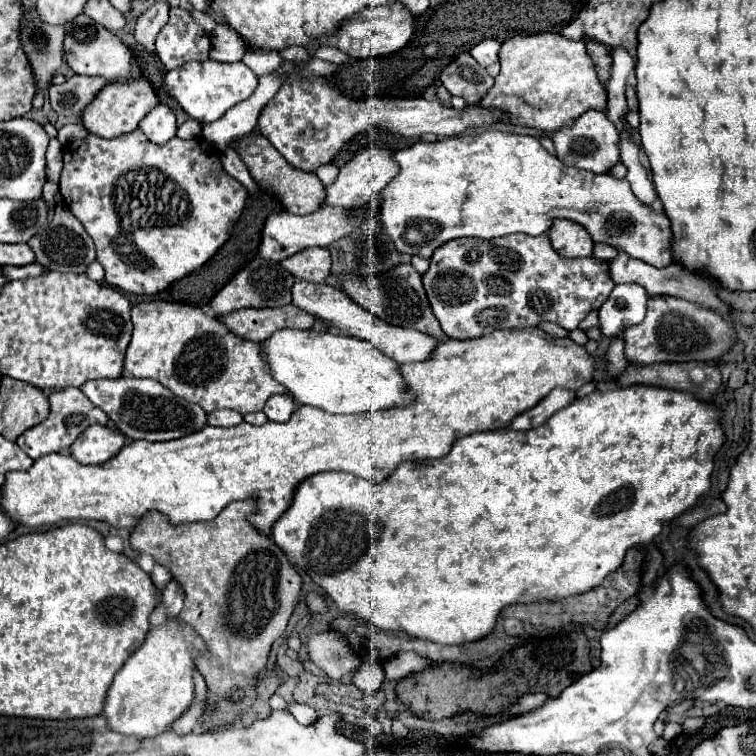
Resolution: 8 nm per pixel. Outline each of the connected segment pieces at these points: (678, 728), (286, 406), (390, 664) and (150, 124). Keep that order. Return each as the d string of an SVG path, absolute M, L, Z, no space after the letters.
M668 719L662 737L664 737L666 741L670 741L670 739L674 739L674 737L680 735L680 733L682 733L682 723L680 723L680 721L672 721L672 719Z
M274 395L264 405L264 415L270 421L288 421L294 411L294 399L288 395Z
M404 651L384 663L384 673L386 673L386 679L400 681L404 677L410 677L410 675L422 671L422 669L428 669L430 665L434 665L434 661L422 657L414 651Z
M158 103L140 123L138 129L156 145L164 145L166 141L170 141L176 135L176 119L174 113Z

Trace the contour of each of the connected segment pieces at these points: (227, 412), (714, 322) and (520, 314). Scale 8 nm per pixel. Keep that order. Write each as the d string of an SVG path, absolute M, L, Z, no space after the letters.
M216 409L208 413L208 419L206 419L206 425L216 425L216 427L232 427L238 423L242 423L242 415L232 409Z
M650 297L646 319L630 329L624 337L624 355L636 367L662 361L716 361L732 347L736 333L718 313L702 309L696 303L678 297Z
M510 235L496 237L490 241L482 239L454 239L446 245L440 245L430 261L430 269L422 275L424 289L430 301L430 307L440 321L442 331L450 339L476 339L490 335L496 329L512 329L516 325L540 325L542 321L556 321L566 329L576 329L580 321L592 311L598 309L614 283L602 269L602 261L594 257L584 259L566 259L552 251L550 239L544 235Z

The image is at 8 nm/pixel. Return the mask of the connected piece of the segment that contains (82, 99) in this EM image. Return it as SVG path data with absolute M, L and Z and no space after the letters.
M72 75L70 79L66 79L64 85L50 87L52 109L64 117L80 115L106 83L106 77Z

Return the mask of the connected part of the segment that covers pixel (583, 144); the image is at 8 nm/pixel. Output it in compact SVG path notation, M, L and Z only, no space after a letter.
M588 109L572 125L564 125L558 131L554 131L552 141L556 147L558 159L562 159L566 165L576 169L586 169L592 173L608 173L614 167L614 163L620 161L618 131L614 129L614 125L608 121L608 117L602 111Z

